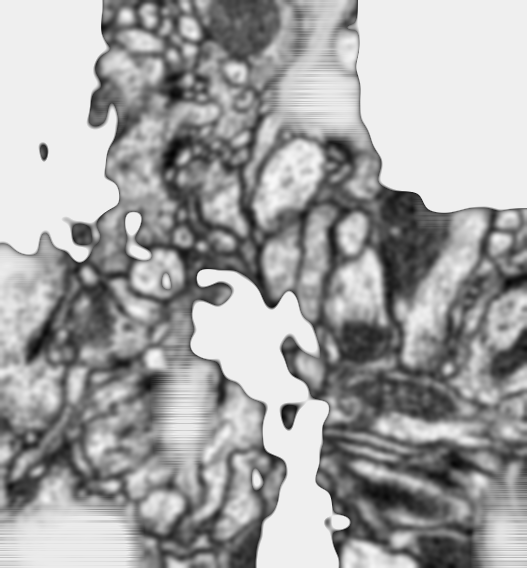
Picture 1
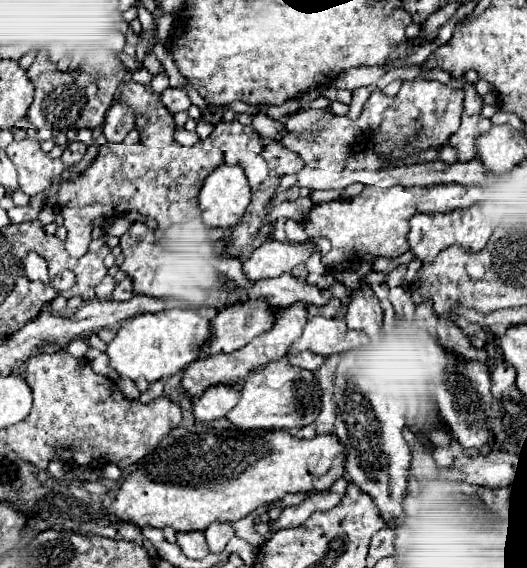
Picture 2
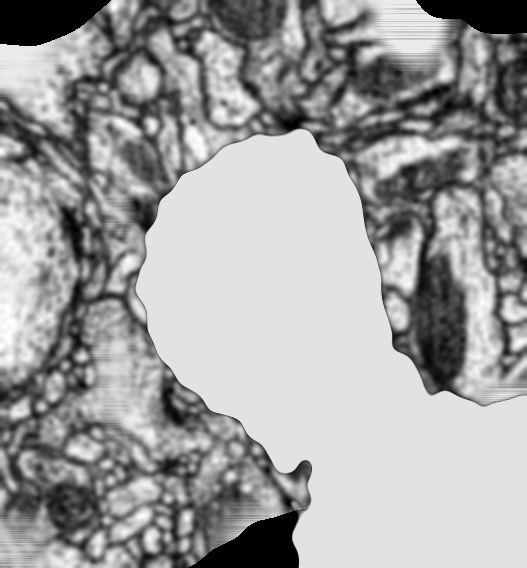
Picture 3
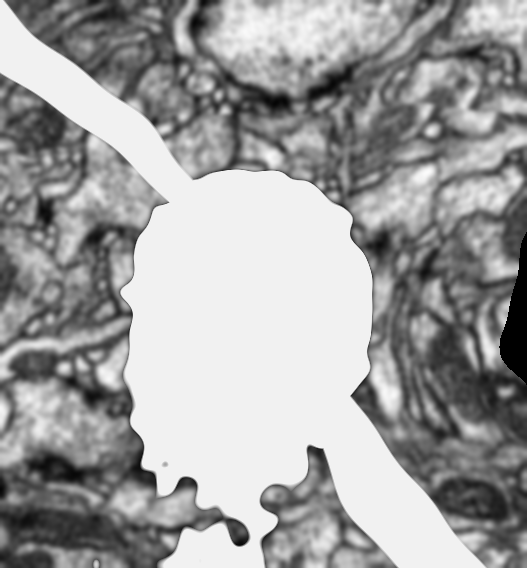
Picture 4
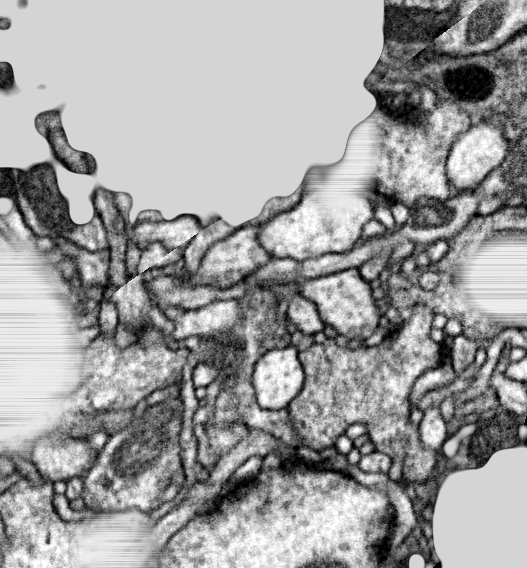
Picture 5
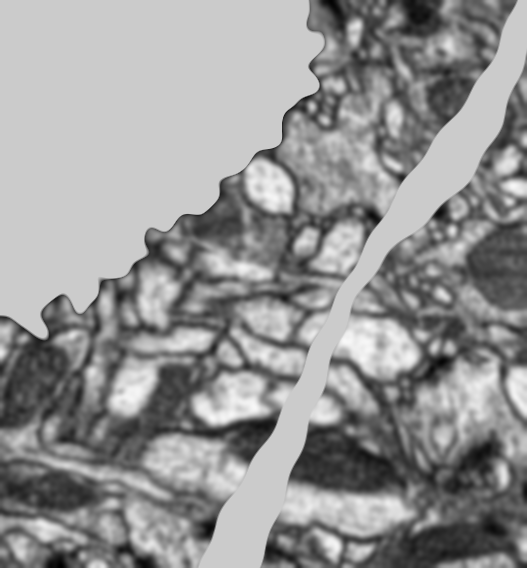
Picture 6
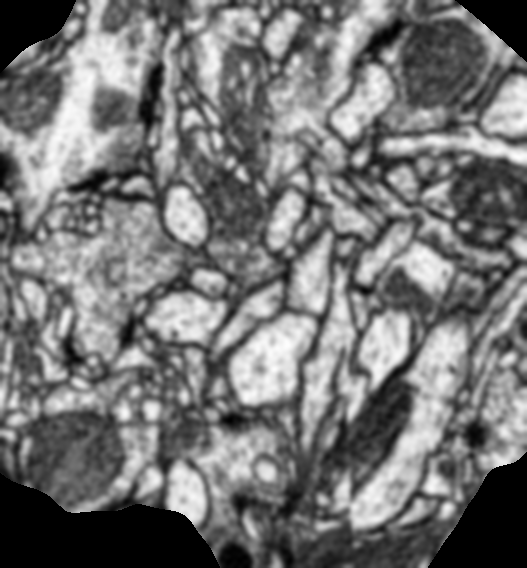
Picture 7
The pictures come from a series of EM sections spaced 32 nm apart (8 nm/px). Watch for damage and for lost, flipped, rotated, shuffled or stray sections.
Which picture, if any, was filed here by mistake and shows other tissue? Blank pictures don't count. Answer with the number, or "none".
none

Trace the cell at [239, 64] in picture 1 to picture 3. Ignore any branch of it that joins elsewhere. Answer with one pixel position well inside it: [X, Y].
[231, 476]

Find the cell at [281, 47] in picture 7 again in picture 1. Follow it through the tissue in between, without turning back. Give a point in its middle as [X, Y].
[161, 510]

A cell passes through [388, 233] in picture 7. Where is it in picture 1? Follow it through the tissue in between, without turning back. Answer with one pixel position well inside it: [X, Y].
[311, 368]

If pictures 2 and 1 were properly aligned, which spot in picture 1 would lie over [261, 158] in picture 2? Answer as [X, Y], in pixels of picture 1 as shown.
[126, 312]

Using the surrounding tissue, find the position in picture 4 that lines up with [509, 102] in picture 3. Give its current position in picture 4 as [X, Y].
[457, 494]

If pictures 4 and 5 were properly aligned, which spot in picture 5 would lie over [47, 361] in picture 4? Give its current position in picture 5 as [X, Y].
[419, 219]

